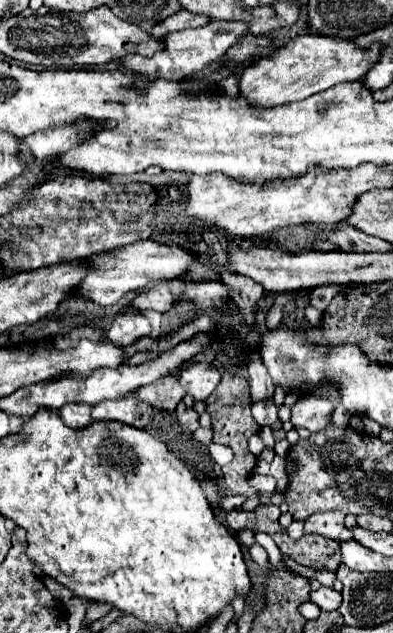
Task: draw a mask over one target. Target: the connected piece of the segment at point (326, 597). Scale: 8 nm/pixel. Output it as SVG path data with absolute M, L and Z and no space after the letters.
M321 587L311 593L311 601L315 605L319 605L321 611L335 611L337 605L341 605L341 599L343 599L341 593L331 587Z

